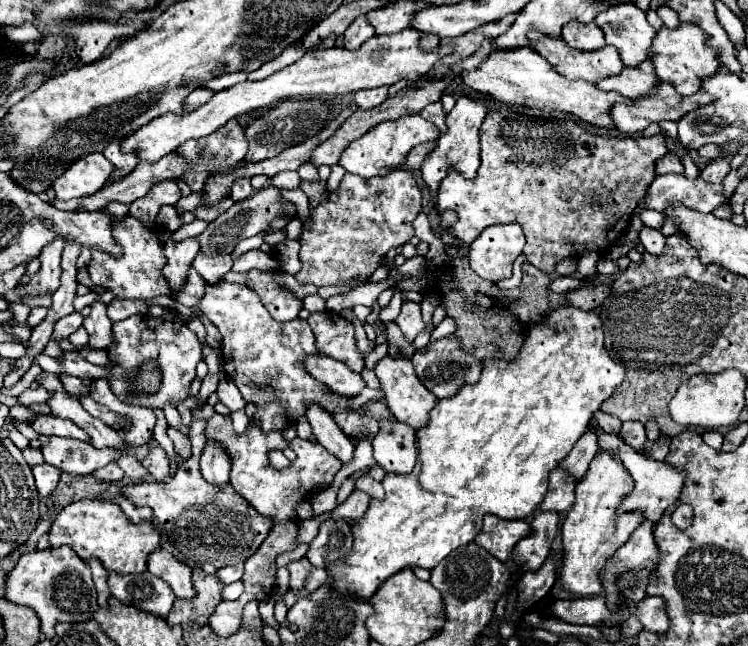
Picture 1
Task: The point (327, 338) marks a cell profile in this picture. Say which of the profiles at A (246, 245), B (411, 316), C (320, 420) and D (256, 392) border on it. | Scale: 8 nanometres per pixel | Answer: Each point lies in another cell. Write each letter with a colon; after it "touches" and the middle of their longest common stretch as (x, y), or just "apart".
A: apart
B: apart
C: apart
D: touches (314, 334)

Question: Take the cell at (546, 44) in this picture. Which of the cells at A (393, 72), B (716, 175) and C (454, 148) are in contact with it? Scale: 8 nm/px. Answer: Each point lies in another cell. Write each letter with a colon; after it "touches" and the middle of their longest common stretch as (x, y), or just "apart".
A: apart
B: apart
C: apart

